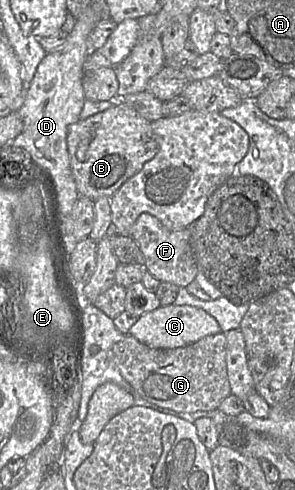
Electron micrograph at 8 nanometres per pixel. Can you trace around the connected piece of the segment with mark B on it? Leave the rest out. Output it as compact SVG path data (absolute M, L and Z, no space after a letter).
M118 102L105 111L68 126L66 141L77 190L80 196L92 200L101 196L111 197L159 150L151 122L130 106Z

